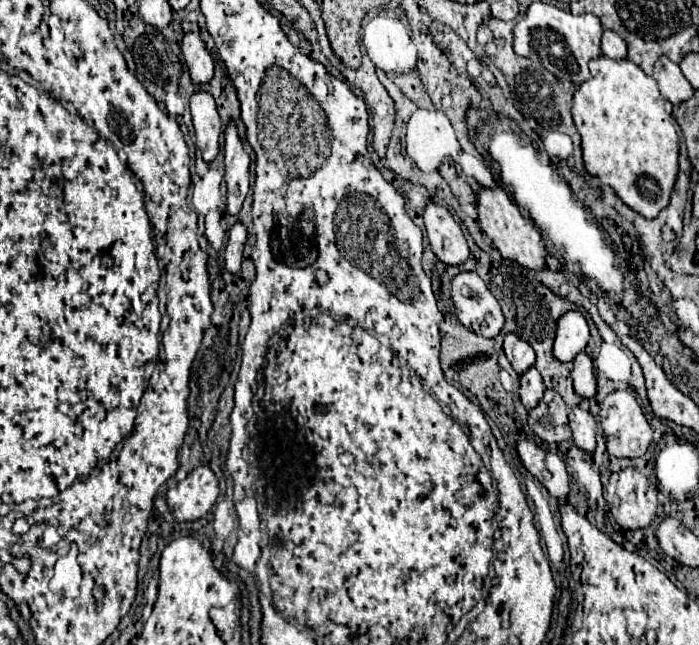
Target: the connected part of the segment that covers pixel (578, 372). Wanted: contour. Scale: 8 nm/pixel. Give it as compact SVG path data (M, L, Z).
M579 353L573 361L573 370L571 371L573 389L579 397L591 399L595 397L595 373L593 373L593 361L589 355Z

